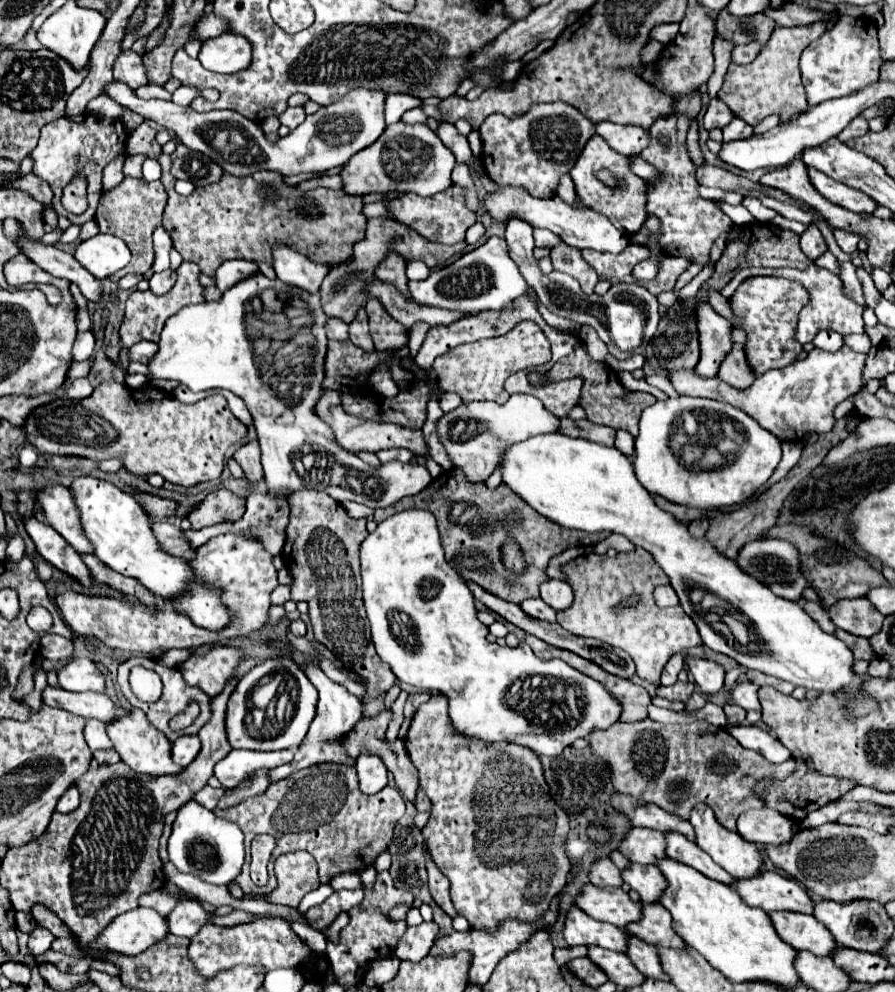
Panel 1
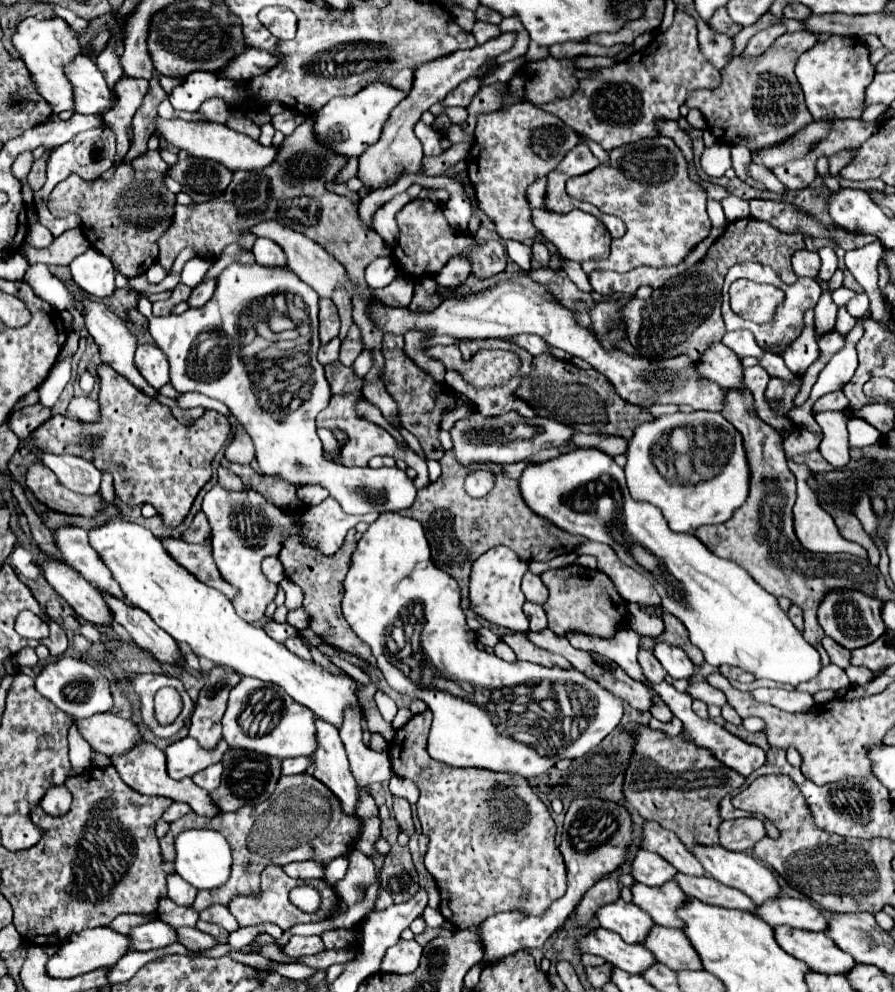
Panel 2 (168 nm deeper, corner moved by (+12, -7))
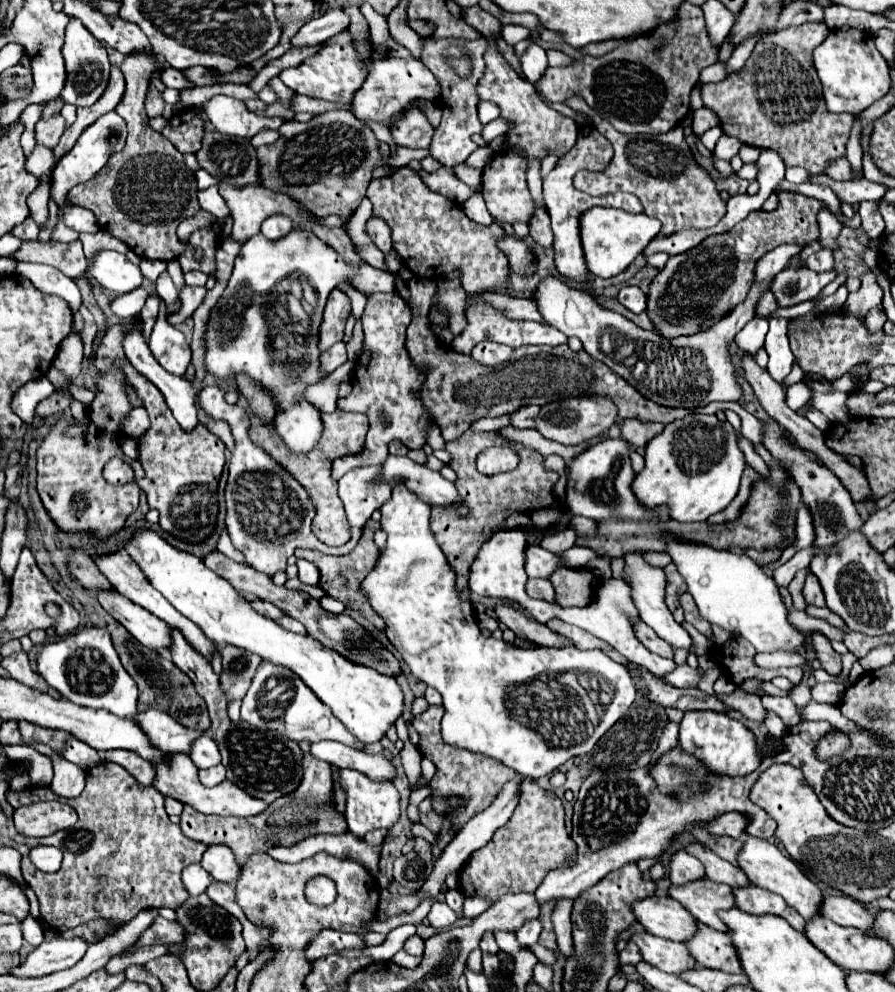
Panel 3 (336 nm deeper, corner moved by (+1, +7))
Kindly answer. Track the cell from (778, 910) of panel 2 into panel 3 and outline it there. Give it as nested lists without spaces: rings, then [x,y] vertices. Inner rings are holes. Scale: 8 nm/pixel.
[[[825,896],[821,914],[839,926],[851,926],[859,928],[867,934],[873,934],[873,918],[875,914],[861,902],[849,898],[849,896]]]

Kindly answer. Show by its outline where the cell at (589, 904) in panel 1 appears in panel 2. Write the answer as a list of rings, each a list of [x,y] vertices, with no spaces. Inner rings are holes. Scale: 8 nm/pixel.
[[[622,898],[602,906],[596,912],[596,920],[602,928],[620,934],[622,940],[628,944],[642,942],[654,924],[646,912],[642,912],[632,902],[624,902]]]

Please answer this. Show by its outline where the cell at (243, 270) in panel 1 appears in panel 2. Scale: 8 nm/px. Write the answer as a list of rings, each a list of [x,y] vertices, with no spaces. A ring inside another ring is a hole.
[[[208,278],[208,280],[200,282],[200,284],[192,290],[192,294],[190,294],[190,298],[188,298],[190,308],[198,308],[198,306],[206,304],[206,302],[210,300],[210,296],[214,294],[214,288],[216,288],[216,278]]]

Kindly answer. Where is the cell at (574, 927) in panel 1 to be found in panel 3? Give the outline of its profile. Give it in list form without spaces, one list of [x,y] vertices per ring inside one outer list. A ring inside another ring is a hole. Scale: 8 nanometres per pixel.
[[[647,932],[635,934],[631,940],[641,948],[643,960],[663,972],[679,976],[681,970],[693,970],[693,966],[697,966],[695,958],[691,958],[685,944],[657,938]]]

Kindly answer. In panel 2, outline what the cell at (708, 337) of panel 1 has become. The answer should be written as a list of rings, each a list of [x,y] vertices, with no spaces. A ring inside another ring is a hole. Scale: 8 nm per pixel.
[[[710,344],[696,364],[696,372],[708,380],[714,380],[722,388],[744,388],[740,358],[724,344]]]

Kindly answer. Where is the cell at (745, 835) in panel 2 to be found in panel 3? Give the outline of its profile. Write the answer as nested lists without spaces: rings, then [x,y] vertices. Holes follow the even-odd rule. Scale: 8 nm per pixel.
[[[723,814],[715,820],[711,820],[707,824],[707,832],[713,836],[731,836],[731,838],[741,838],[743,830],[745,830],[747,818],[743,818],[743,814]]]

